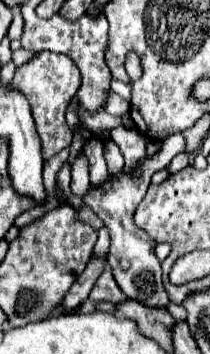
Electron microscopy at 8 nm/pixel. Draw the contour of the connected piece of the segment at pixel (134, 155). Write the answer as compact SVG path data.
M120 126L120 128L110 130L110 138L124 152L124 158L126 158L124 172L132 174L132 170L136 170L136 162L142 162L142 158L146 158L146 140L144 140L144 136L142 134L132 134L128 128Z

